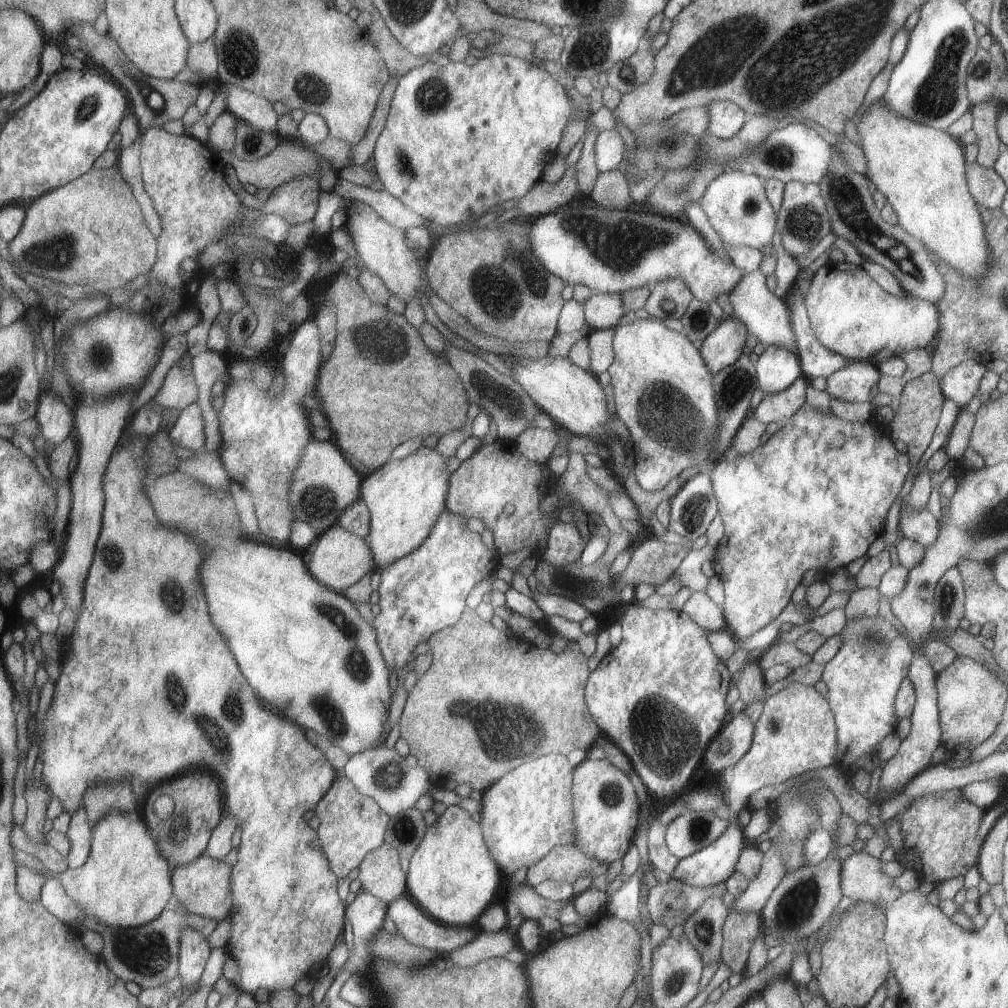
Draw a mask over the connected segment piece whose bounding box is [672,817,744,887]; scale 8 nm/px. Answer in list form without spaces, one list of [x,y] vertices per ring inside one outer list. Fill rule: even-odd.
[[[733,817],[731,826],[720,839],[679,860],[672,877],[692,887],[710,887],[726,880],[736,871],[743,850],[743,830],[737,818]]]

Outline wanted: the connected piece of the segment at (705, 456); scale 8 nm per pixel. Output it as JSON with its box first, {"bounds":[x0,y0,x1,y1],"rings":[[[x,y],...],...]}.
{"bounds":[608,319,728,493],"rings":[[[640,319],[636,322],[632,322],[632,324],[626,324],[626,326],[615,327],[613,350],[615,358],[610,368],[608,368],[608,373],[611,377],[611,386],[614,388],[615,417],[620,418],[620,420],[626,424],[630,432],[630,442],[632,442],[633,447],[630,450],[633,450],[632,453],[634,453],[634,471],[638,485],[647,492],[655,493],[662,491],[670,480],[679,476],[686,468],[692,468],[692,466],[698,466],[698,468],[710,474],[712,470],[714,470],[716,463],[722,460],[728,453],[718,452],[718,450],[714,448],[714,444],[718,442],[718,424],[720,424],[720,422],[718,422],[718,404],[716,404],[713,373],[710,371],[710,368],[706,366],[706,362],[704,362],[704,358],[702,358],[701,350],[698,350],[683,332],[678,333],[674,330],[670,330],[658,320]]]}

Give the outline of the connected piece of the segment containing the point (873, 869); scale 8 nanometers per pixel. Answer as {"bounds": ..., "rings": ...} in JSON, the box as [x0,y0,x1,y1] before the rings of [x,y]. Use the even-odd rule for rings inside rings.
{"bounds":[841,851,901,906],"rings":[[[865,851],[844,859],[842,865],[841,892],[853,902],[888,906],[901,896],[893,878],[882,872],[881,860]]]}

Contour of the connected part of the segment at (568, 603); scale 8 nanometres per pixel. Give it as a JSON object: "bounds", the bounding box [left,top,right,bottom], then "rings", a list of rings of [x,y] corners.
{"bounds":[535,592,591,624],"rings":[[[535,592],[535,600],[546,612],[547,617],[561,615],[573,622],[582,624],[591,613],[584,604],[563,595],[544,595]]]}

